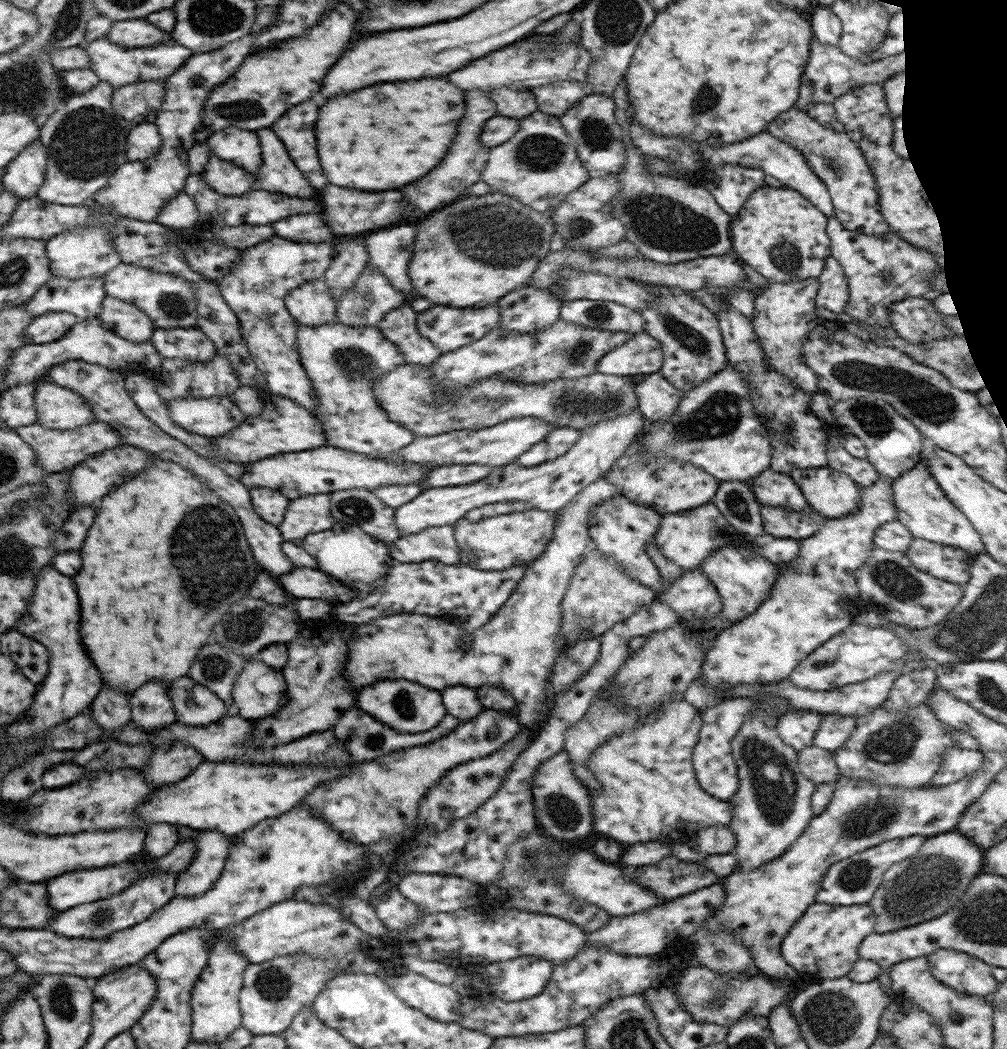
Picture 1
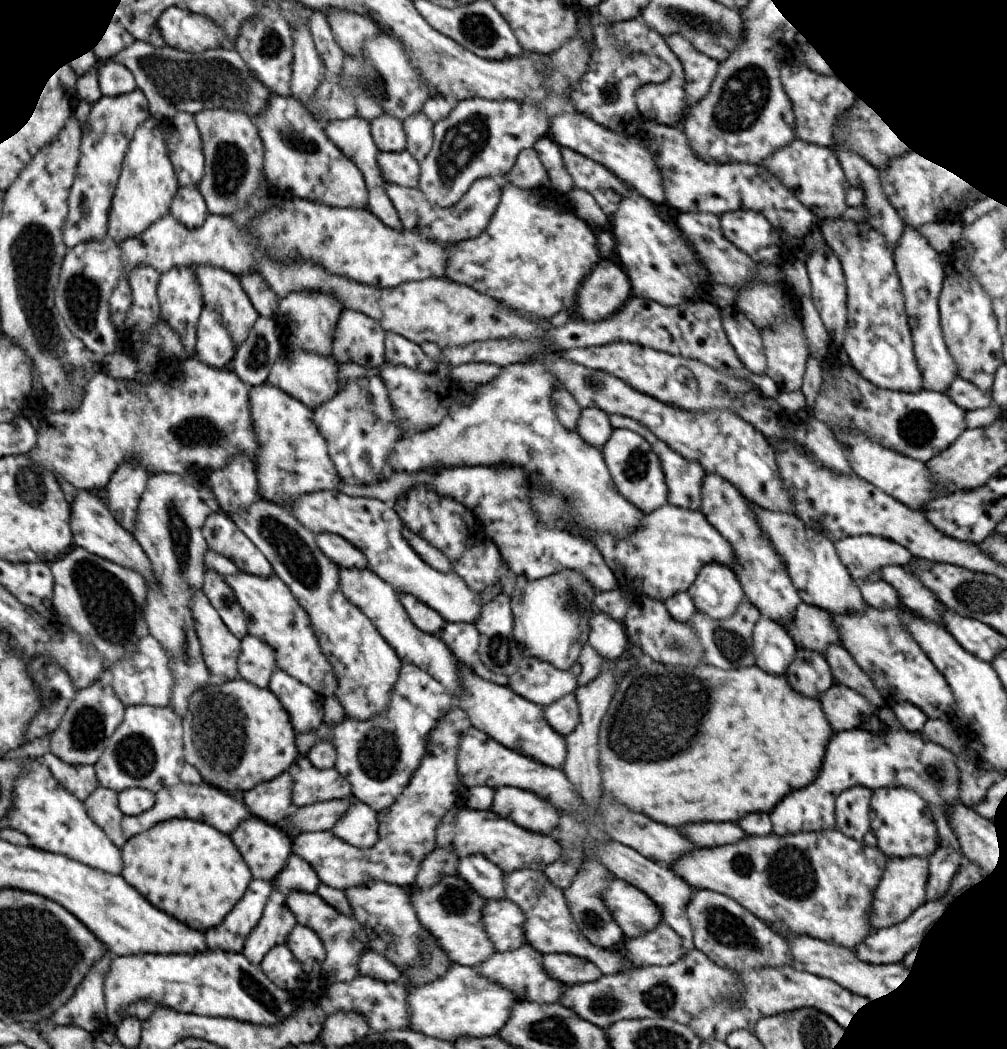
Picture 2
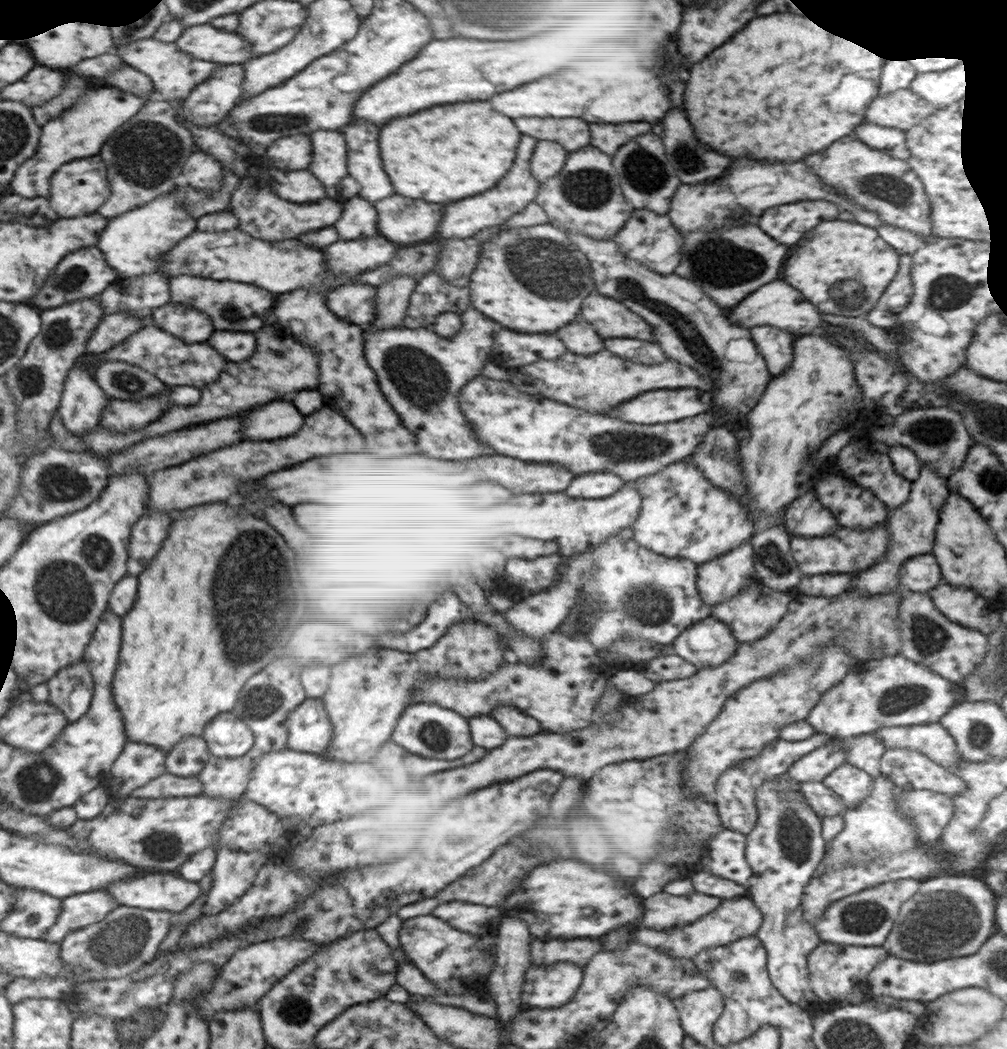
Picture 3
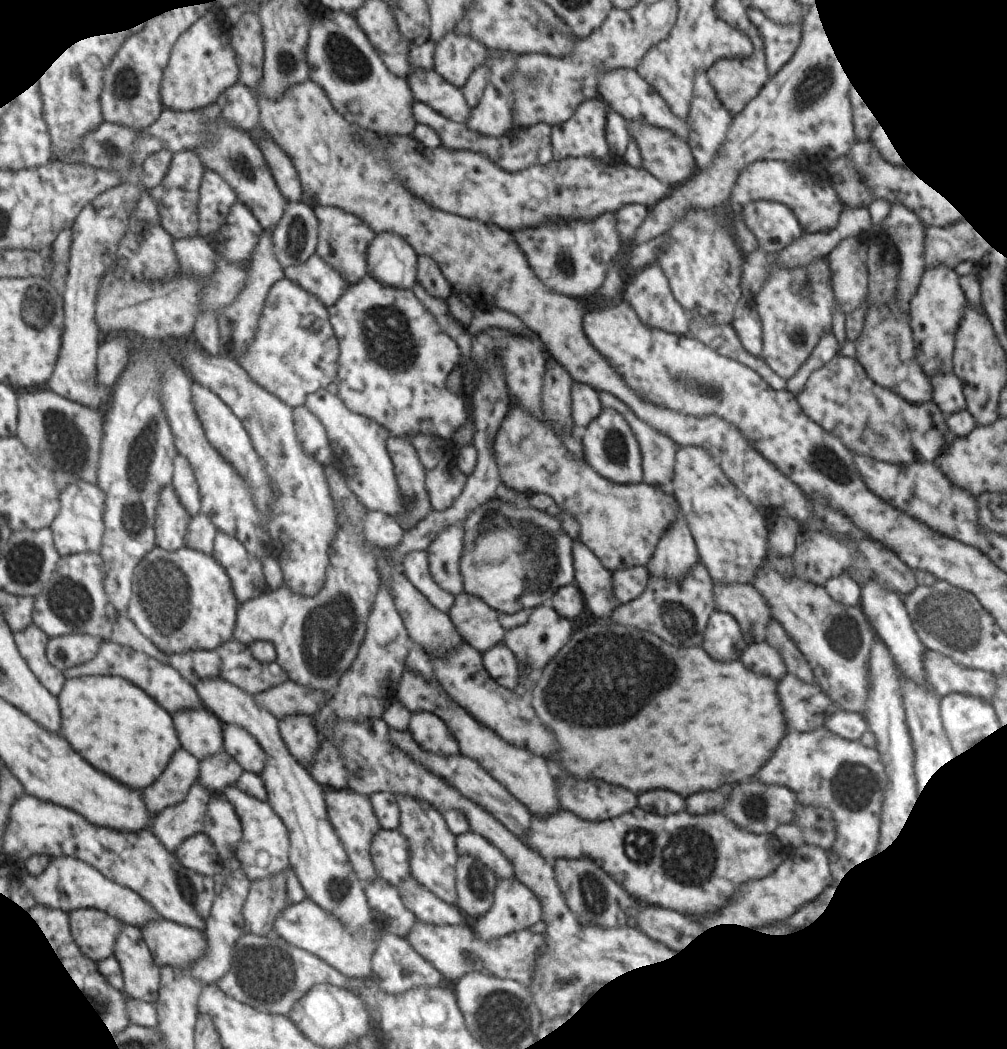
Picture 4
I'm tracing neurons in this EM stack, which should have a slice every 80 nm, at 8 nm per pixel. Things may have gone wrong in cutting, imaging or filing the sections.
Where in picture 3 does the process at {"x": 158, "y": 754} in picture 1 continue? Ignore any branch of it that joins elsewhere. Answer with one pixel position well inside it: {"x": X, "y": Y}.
{"x": 229, "y": 780}

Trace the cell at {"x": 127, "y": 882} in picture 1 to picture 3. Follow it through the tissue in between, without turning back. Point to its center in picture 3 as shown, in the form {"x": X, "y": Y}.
{"x": 82, "y": 911}

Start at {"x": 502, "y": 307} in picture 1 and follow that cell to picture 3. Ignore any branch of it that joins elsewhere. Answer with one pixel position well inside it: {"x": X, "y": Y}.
{"x": 580, "y": 338}

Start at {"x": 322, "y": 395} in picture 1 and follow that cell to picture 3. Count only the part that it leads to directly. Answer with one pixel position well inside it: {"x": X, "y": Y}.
{"x": 420, "y": 374}

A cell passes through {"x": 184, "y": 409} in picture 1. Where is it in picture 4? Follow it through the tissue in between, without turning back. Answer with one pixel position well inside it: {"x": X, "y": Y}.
{"x": 432, "y": 733}

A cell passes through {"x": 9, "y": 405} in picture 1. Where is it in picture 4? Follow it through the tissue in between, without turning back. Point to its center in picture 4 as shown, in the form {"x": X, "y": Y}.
{"x": 515, "y": 906}

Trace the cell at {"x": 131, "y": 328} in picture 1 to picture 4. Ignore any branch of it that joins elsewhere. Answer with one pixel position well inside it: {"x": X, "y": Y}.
{"x": 390, "y": 854}

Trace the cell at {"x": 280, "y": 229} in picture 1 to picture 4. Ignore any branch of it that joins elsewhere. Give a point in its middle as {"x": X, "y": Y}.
{"x": 219, "y": 770}

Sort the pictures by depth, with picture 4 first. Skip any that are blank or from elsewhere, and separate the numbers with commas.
4, 3, 2, 1

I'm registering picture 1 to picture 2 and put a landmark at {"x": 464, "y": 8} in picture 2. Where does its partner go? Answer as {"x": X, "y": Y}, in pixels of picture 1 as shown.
{"x": 879, "y": 879}

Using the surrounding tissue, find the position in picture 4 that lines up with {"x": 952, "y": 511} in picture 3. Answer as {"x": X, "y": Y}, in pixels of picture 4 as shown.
{"x": 175, "y": 103}

